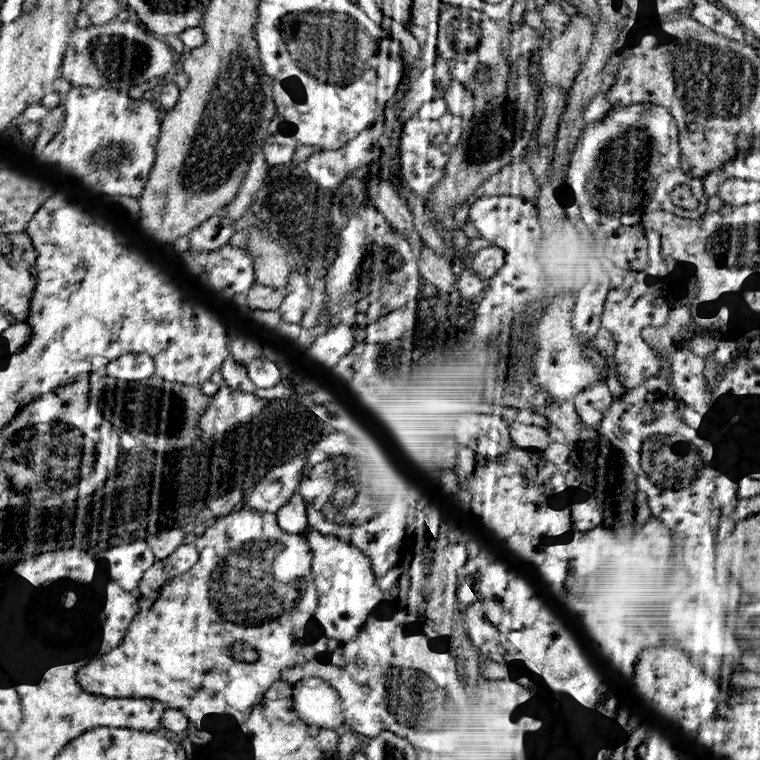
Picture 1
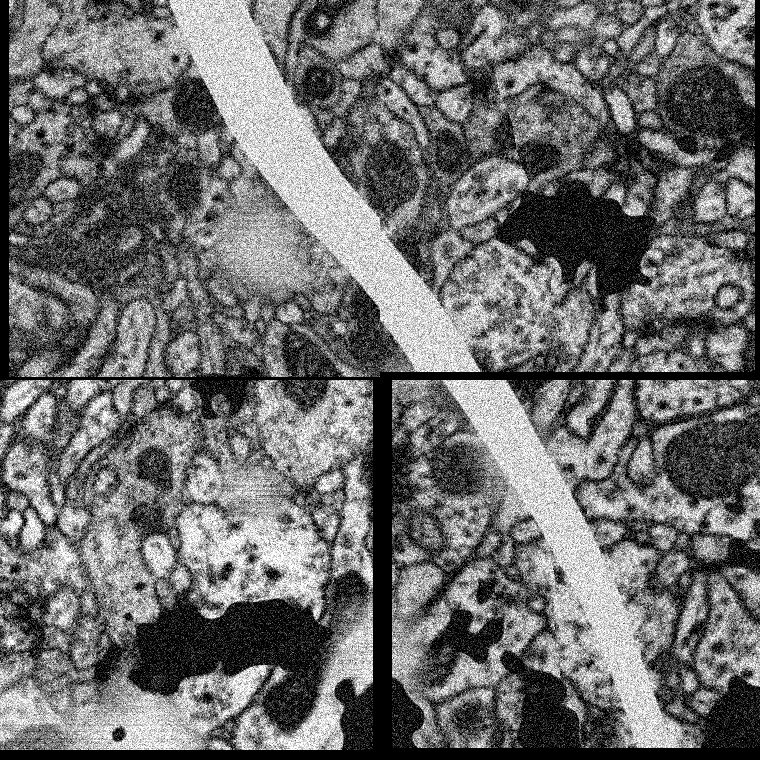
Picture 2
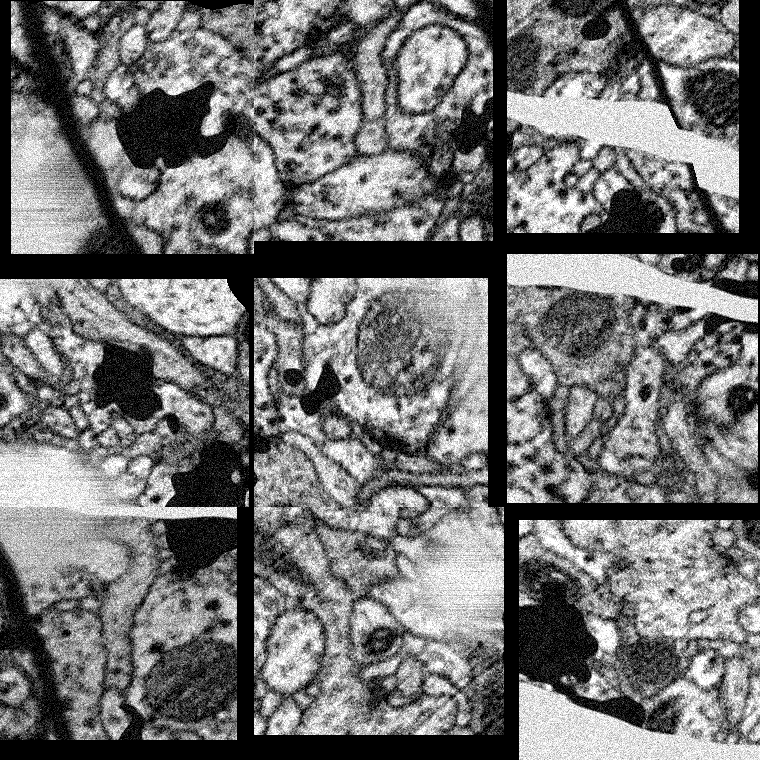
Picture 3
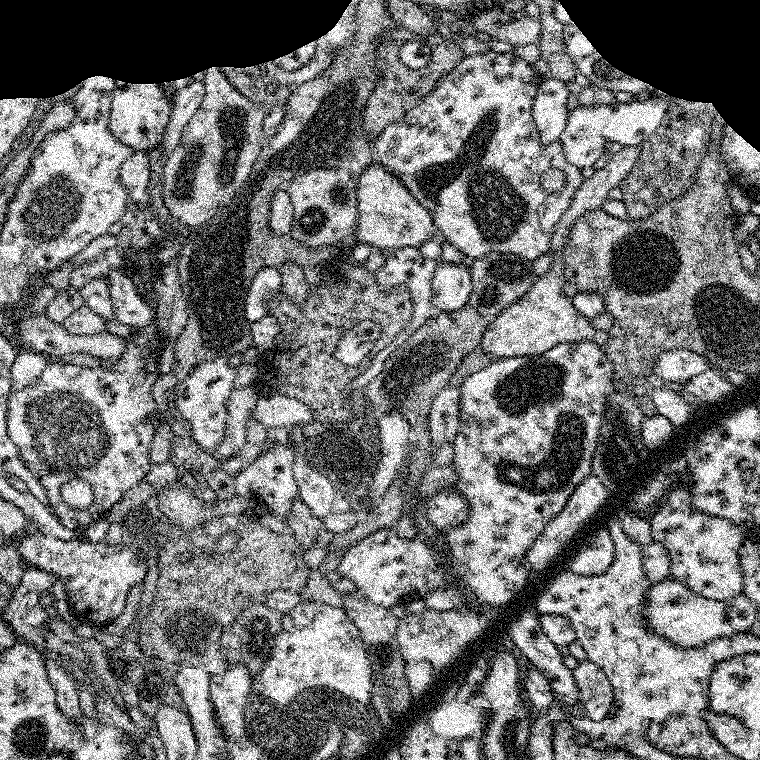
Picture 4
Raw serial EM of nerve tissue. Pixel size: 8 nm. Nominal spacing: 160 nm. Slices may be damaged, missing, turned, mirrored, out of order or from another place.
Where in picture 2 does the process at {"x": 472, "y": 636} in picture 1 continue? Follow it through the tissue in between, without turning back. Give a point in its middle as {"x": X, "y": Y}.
{"x": 257, "y": 573}

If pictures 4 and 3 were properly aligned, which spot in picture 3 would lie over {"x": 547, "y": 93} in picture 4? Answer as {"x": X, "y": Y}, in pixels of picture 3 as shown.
{"x": 129, "y": 82}

